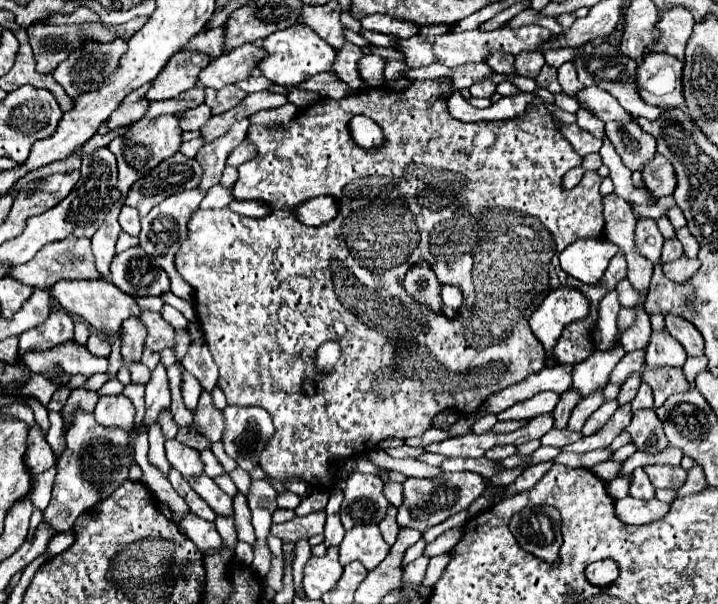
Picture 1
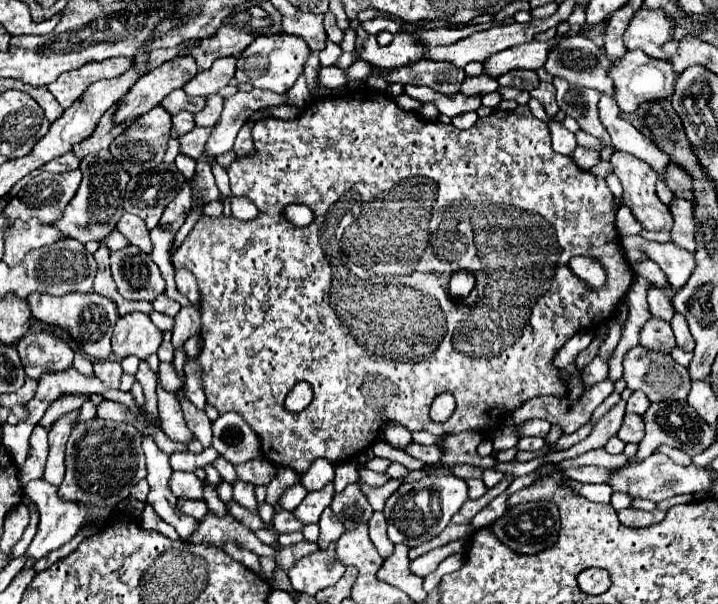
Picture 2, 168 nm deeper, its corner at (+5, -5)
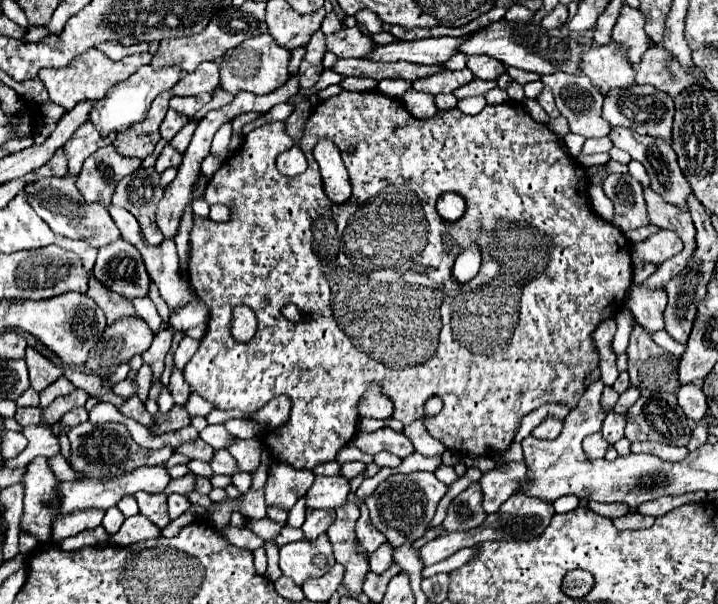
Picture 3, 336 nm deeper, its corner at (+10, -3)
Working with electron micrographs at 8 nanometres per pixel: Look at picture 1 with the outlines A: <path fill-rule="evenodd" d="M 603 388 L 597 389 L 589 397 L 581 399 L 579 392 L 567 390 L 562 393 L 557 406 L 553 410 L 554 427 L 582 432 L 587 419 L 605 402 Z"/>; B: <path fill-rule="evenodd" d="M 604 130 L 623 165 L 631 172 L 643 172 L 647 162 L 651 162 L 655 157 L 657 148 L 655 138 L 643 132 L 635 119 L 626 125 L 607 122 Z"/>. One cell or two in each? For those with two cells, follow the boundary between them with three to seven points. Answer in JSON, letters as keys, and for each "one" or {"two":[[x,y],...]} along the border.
{"A":{"two":[[581,399],[571,411],[567,422],[568,427]]},"B":"one"}

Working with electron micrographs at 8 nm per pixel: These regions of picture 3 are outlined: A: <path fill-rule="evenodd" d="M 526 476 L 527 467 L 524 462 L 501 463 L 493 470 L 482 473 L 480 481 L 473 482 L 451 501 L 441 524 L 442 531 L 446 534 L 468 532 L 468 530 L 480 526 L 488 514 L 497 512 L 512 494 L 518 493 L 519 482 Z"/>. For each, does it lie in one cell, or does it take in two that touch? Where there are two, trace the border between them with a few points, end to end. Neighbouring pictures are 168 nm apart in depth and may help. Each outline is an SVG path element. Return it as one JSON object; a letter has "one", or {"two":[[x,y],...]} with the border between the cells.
{"A":{"two":[[480,481],[479,484],[482,491],[481,505],[487,515]]}}

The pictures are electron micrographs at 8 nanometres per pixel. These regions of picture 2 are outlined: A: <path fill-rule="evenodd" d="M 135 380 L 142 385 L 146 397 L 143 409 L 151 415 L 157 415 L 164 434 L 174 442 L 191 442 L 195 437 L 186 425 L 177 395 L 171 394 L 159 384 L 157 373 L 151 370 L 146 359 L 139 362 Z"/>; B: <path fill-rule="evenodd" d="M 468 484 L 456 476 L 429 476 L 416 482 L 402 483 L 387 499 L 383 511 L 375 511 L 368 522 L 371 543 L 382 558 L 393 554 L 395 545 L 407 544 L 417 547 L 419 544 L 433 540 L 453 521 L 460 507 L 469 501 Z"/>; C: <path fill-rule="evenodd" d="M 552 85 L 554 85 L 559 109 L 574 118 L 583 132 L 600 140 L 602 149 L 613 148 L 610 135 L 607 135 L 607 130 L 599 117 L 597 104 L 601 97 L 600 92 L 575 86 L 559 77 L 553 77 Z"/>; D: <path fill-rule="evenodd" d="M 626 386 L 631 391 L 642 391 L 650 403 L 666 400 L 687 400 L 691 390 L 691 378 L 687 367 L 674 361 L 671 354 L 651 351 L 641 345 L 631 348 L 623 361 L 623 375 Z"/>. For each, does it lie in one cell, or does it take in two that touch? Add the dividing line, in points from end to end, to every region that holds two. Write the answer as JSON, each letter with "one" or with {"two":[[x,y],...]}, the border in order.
{"A":{"two":[[158,382],[156,384],[157,415]]},"B":{"two":[[383,511],[382,515],[385,518],[387,537],[394,545]]},"C":"one","D":"one"}

